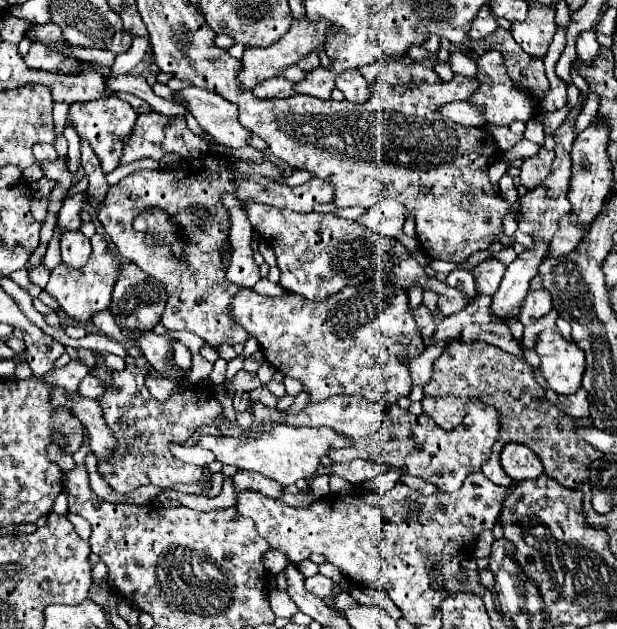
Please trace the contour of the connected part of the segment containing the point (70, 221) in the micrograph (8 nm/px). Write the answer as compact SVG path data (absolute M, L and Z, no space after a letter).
M77 193L73 197L67 197L63 201L63 207L59 211L59 219L57 225L61 227L61 233L65 231L73 231L79 229L79 209L87 203L87 193Z

